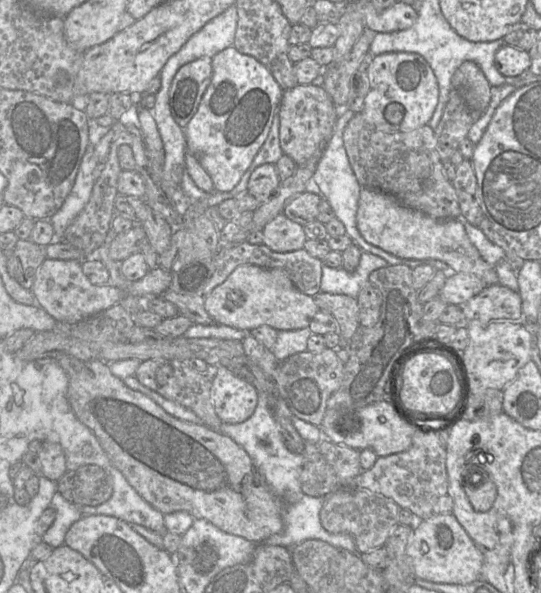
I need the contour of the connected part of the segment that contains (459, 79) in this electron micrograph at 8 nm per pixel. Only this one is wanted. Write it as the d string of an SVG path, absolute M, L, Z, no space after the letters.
M473 61L463 62L452 77L452 90L459 91L474 113L475 122L485 113L490 101L492 86L482 69Z

